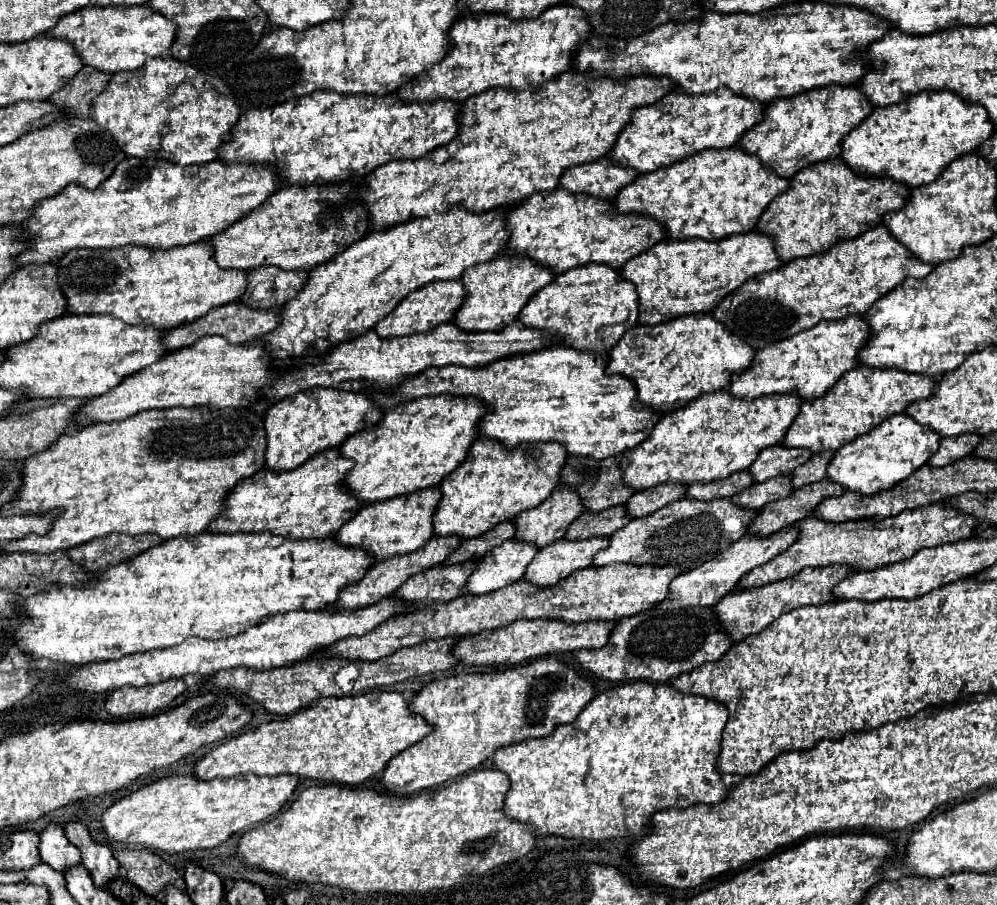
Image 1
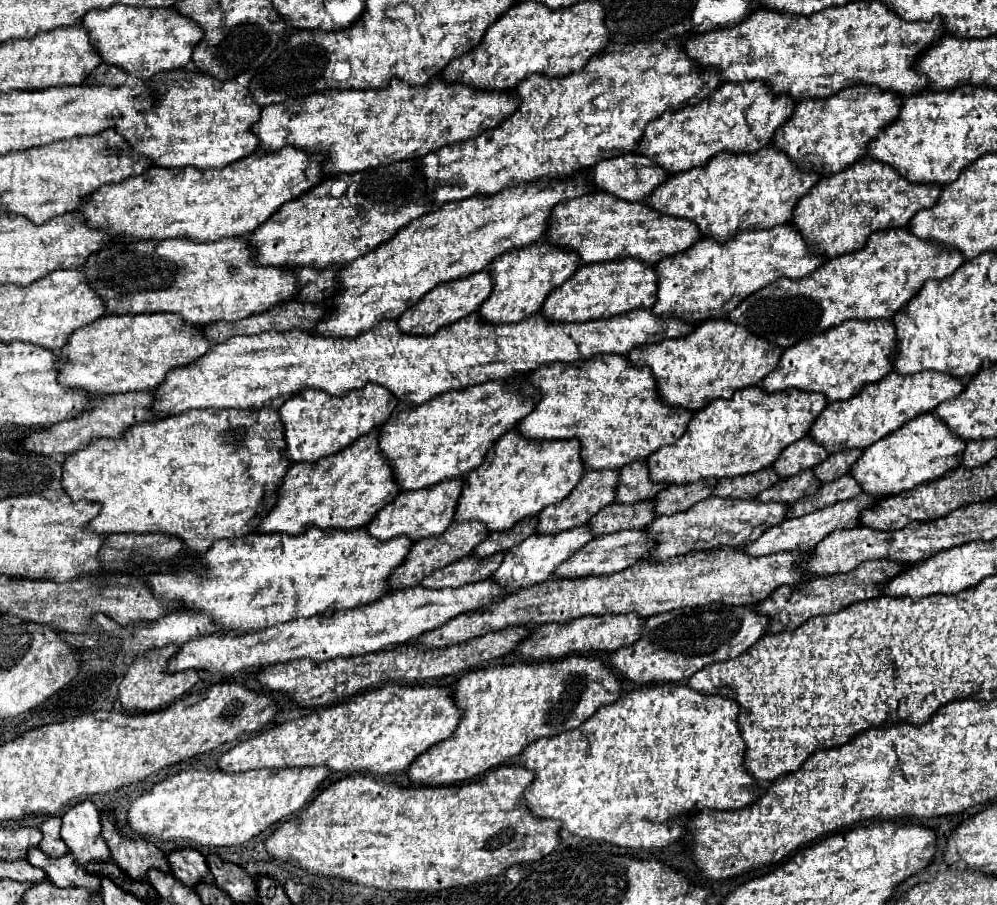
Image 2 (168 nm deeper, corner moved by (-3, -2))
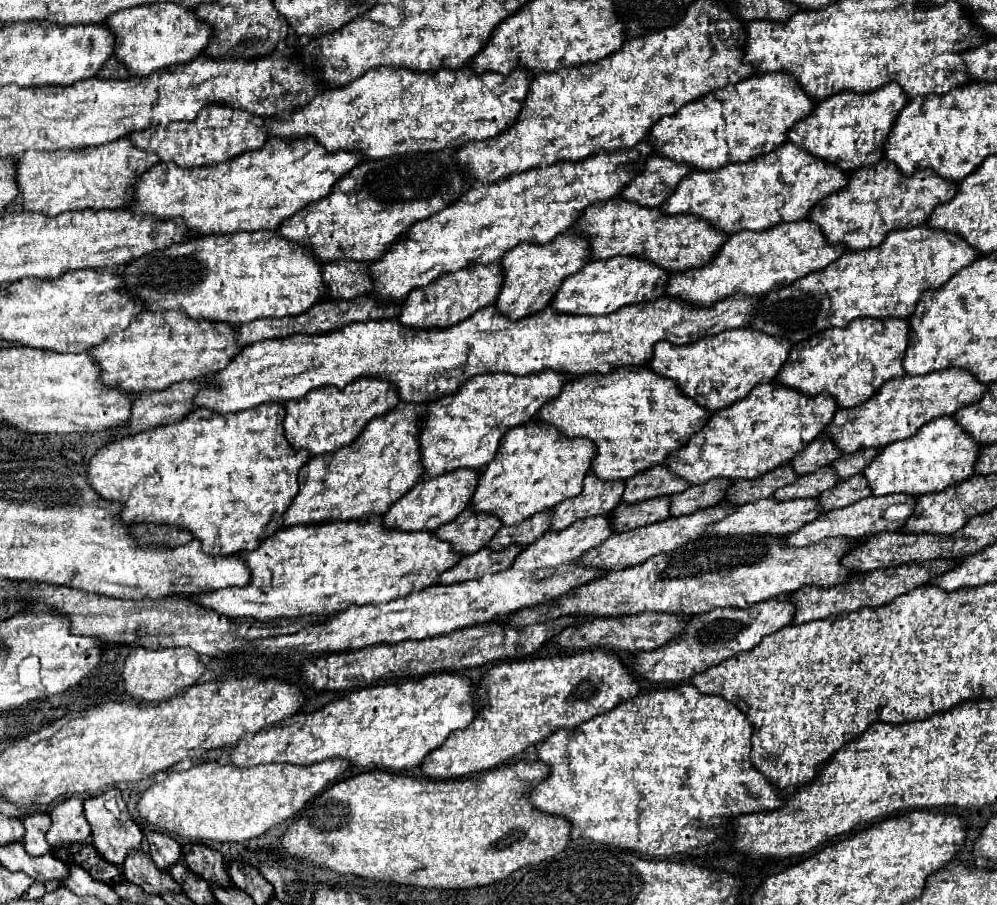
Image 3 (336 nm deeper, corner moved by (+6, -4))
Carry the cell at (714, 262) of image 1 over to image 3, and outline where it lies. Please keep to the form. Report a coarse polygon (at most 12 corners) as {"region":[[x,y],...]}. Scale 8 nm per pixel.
{"region":[[808,220],[732,234],[666,294],[698,306],[762,296],[846,250]]}

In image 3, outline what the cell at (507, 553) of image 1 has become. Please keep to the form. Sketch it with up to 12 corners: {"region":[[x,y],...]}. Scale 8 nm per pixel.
{"region":[[612,512],[546,532],[514,568],[556,568],[612,534]]}

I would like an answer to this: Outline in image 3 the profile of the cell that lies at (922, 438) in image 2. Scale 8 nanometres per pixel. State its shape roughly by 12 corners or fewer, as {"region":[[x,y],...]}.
{"region":[[954,418],[888,444],[864,470],[874,496],[942,492],[980,444]]}

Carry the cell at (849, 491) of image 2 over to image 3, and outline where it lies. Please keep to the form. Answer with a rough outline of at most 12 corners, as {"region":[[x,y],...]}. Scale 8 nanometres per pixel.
{"region":[[862,474],[842,480],[832,492],[820,496],[828,510],[854,504],[872,496]]}

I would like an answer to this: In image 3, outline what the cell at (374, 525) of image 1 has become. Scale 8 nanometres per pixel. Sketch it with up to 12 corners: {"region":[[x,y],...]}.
{"region":[[478,470],[420,480],[386,514],[400,530],[436,530],[472,500]]}

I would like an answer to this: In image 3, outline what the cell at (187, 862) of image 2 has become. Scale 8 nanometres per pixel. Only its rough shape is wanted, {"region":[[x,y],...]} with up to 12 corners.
{"region":[[150,828],[142,832],[150,844],[150,856],[166,870],[180,860],[180,844]]}

